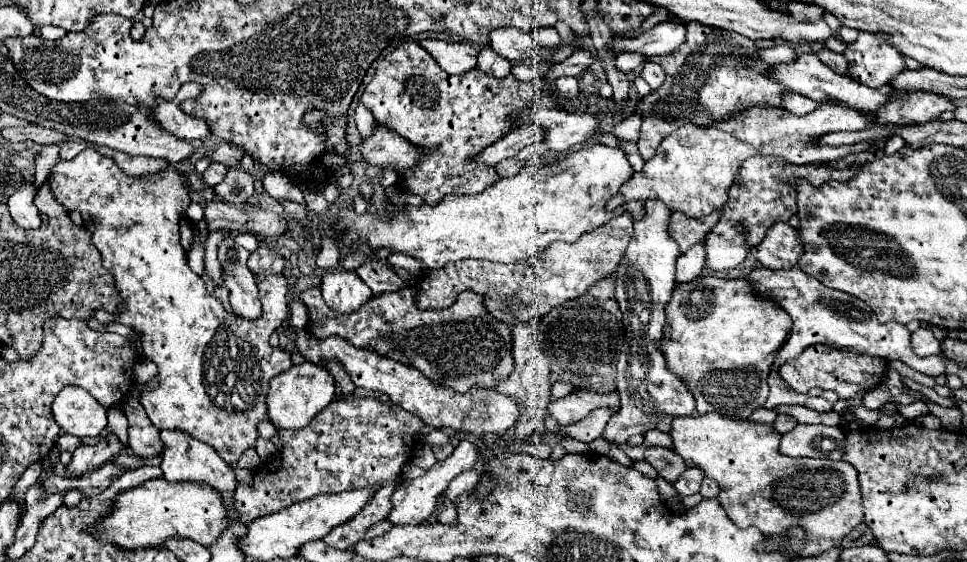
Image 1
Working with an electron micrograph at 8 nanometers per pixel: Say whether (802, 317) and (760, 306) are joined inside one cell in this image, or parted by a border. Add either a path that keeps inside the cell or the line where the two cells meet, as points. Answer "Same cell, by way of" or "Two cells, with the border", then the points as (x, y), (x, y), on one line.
Two cells, with the border (744, 277), (751, 284), (752, 290), (756, 294), (774, 299), (792, 319), (791, 334), (781, 349), (779, 349), (772, 366)

